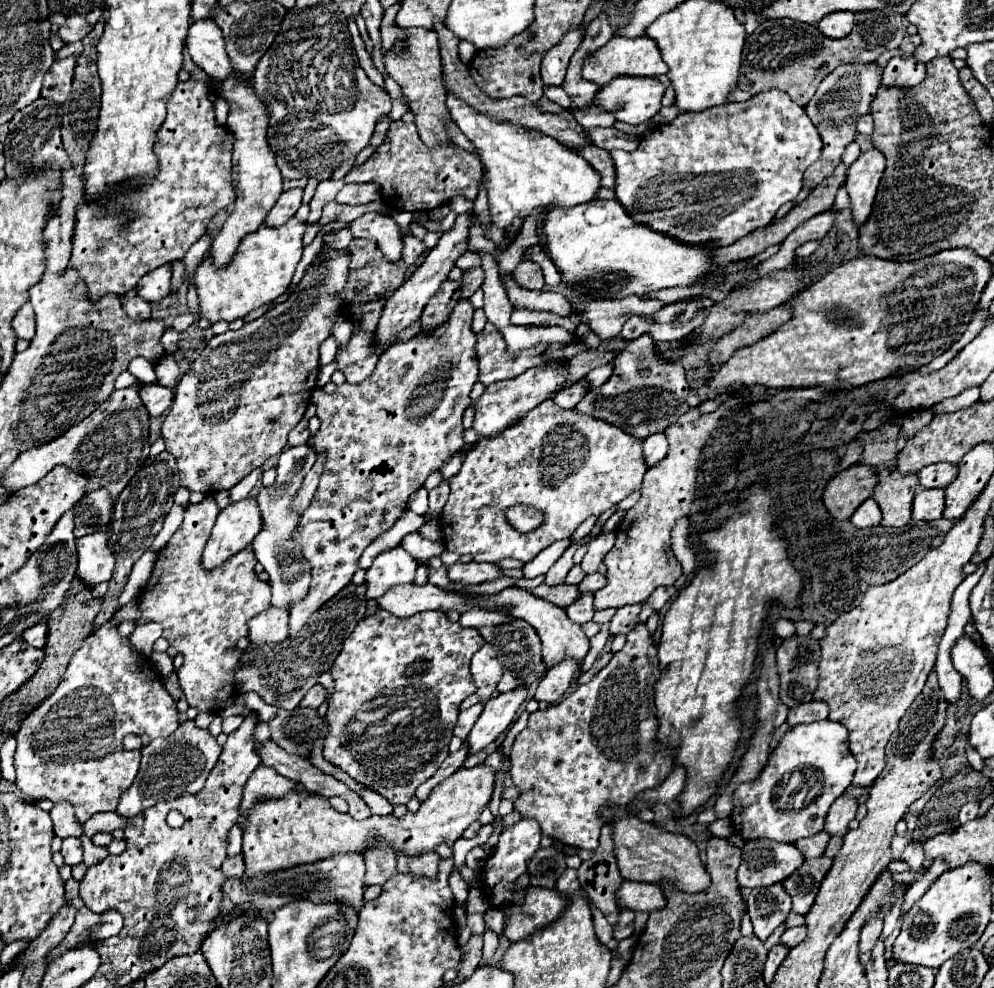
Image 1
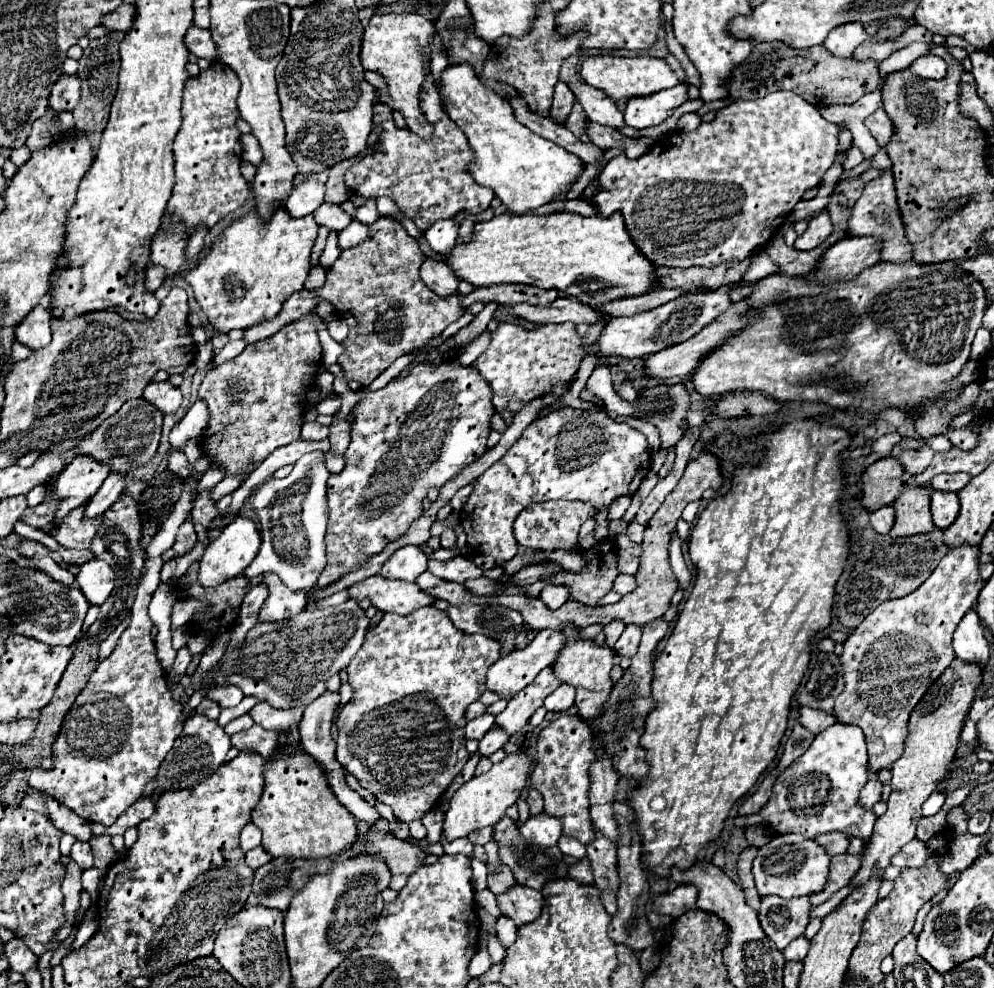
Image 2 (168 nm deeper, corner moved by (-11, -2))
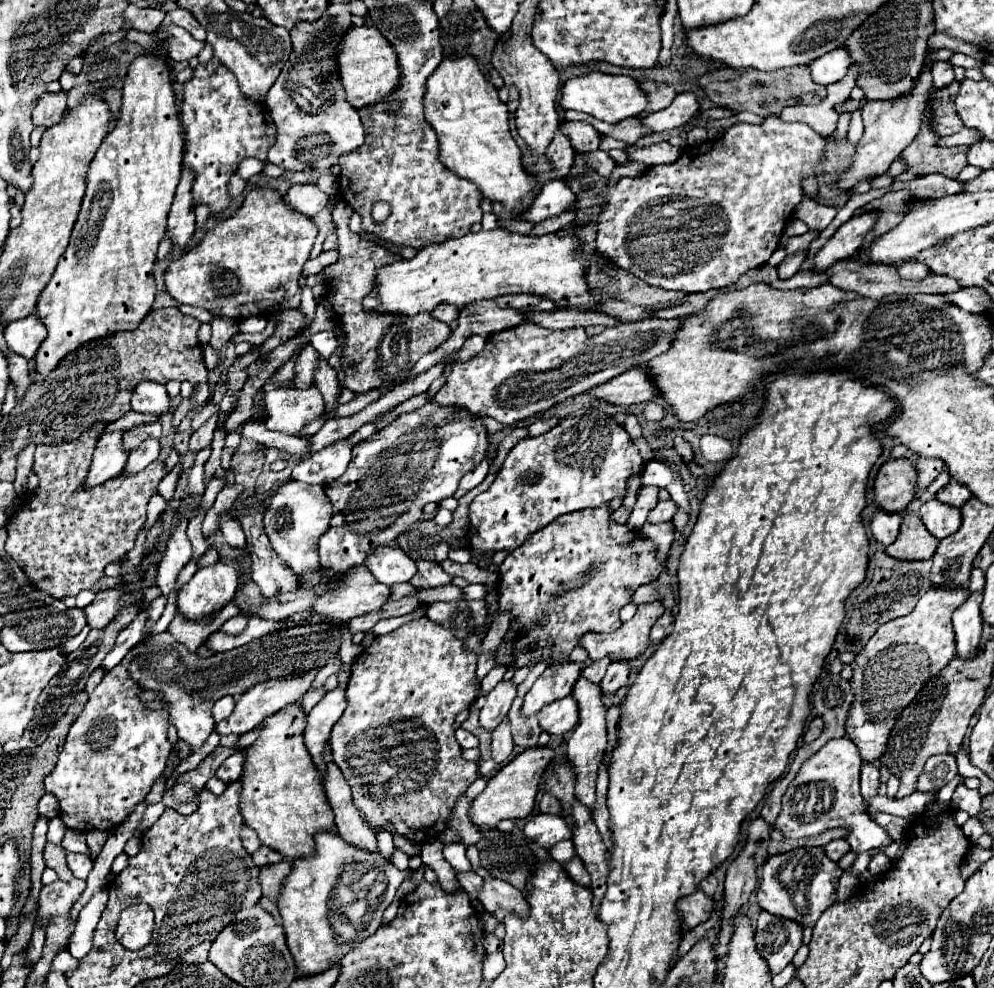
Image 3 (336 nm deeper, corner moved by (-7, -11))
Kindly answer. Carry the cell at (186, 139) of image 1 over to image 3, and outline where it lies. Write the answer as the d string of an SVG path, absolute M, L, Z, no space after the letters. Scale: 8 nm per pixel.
M211 59L207 65L197 65L195 75L183 85L185 97L181 103L181 121L185 127L185 155L187 167L195 179L191 187L193 205L207 205L211 217L217 217L231 205L227 183L245 157L265 161L269 147L275 143L275 125L265 105L245 101L235 77L223 69L219 61Z

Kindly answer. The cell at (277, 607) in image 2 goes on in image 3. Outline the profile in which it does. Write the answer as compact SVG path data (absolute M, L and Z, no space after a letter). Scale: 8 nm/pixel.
M249 509L239 517L239 523L247 537L247 549L251 555L251 579L259 585L265 599L277 599L283 593L297 591L299 581L287 569L287 565L273 553L265 527L261 523L263 511Z

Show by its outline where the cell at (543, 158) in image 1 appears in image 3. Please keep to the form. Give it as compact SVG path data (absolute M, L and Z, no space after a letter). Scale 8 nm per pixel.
M461 57L461 59L443 59L439 67L431 73L427 79L427 93L425 93L425 117L431 123L431 127L437 133L439 149L441 149L441 161L447 169L451 169L455 175L473 181L481 195L489 201L497 201L511 211L521 209L523 197L529 195L535 187L539 177L529 175L523 167L523 151L515 143L513 135L509 133L509 113L507 105L501 103L497 89L483 77L483 73L477 67L477 61L473 57Z

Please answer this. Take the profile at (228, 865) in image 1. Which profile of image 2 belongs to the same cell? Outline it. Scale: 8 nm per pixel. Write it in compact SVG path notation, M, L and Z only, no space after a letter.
M257 846L257 848L253 848L253 850L249 850L247 854L245 854L245 862L255 870L255 868L259 868L259 866L263 866L263 864L267 864L271 860L271 856L265 852L265 848L263 846Z

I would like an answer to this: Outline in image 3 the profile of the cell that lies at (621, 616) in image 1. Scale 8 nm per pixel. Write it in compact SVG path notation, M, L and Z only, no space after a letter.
M611 661L607 673L605 673L603 681L601 681L601 689L603 689L605 693L613 693L613 691L617 691L619 687L627 685L627 681L629 681L629 671L631 671L629 661Z

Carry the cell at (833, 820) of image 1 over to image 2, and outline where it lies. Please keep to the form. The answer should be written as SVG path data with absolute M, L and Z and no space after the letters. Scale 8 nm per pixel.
M869 770L869 780L867 780L865 788L861 790L861 804L865 808L873 808L873 804L877 804L881 800L881 788L883 788L883 784L879 782L877 772Z

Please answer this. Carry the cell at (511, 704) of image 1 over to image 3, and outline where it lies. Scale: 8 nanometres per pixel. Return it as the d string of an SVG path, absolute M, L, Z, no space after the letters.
M555 663L545 669L545 673L527 691L521 707L521 717L535 715L547 703L563 699L571 693L577 677L581 675L581 663Z

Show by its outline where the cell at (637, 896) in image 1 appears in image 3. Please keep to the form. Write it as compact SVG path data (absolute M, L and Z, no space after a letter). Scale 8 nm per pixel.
M697 889L691 895L685 895L677 901L677 913L681 915L681 921L685 927L693 929L695 925L709 919L709 913L713 909L713 899L707 897L701 889Z

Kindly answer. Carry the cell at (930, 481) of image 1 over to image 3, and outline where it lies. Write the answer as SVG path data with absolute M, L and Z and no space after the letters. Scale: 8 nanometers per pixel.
M951 481L949 485L945 485L943 489L939 489L935 493L937 501L941 503L947 503L947 505L953 505L953 507L961 507L969 497L971 497L971 491L967 489L967 485L963 483L957 483L957 481Z

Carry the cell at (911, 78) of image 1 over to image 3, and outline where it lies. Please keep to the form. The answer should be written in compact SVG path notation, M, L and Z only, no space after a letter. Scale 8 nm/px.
M943 61L943 63L933 63L931 65L931 77L933 77L933 87L941 89L947 87L955 77L953 77L953 67L951 63Z

